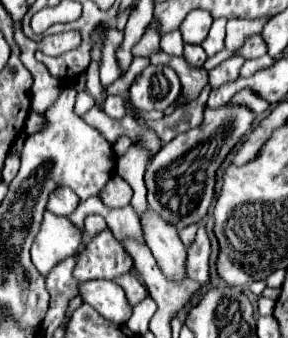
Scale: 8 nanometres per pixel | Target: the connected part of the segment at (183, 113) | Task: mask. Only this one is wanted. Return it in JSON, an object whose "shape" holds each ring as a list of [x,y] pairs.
{"shape":[[[206,85],[202,89],[202,93],[198,95],[198,99],[194,99],[194,101],[190,101],[186,105],[176,107],[174,113],[164,115],[158,121],[150,121],[148,129],[152,129],[162,143],[168,143],[170,139],[180,135],[182,131],[188,131],[190,127],[198,127],[202,123],[204,105],[206,105],[206,99],[208,99],[210,91],[212,91],[212,87]]]}

